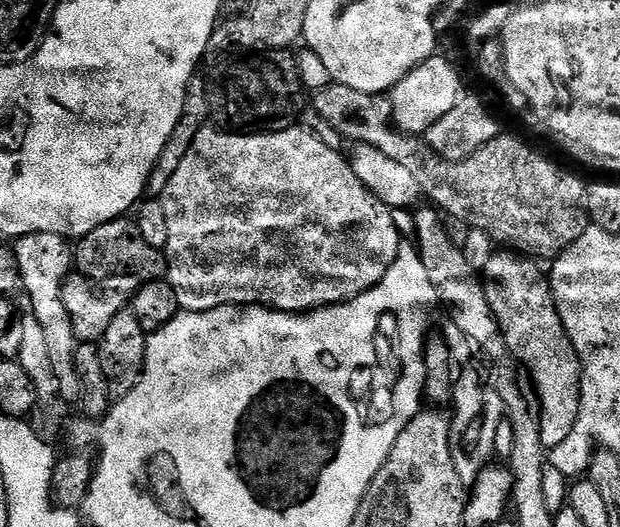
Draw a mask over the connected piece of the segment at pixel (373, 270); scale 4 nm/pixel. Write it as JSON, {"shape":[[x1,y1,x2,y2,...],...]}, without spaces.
{"shape":[[208,124,193,140,185,160,177,167,173,180,161,195,165,208,165,220,169,223,169,244,165,251,168,262,166,281,177,292,180,311,205,312,218,306,265,306,269,310,284,310,286,314,305,314,309,310,320,310,323,306,337,306,348,302,381,284,385,272,397,260,401,235,393,222,392,207,387,206,353,172,350,161,343,158,331,146,326,146,315,134,307,130,282,130,276,134,240,134,228,132]]}

